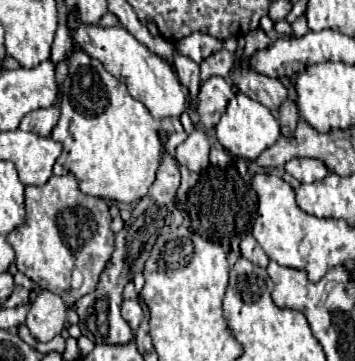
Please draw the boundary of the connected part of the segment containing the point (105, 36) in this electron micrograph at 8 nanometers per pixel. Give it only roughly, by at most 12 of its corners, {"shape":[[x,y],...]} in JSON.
{"shape":[[124,26],[72,38],[128,86],[156,120],[180,118],[174,68]]}

